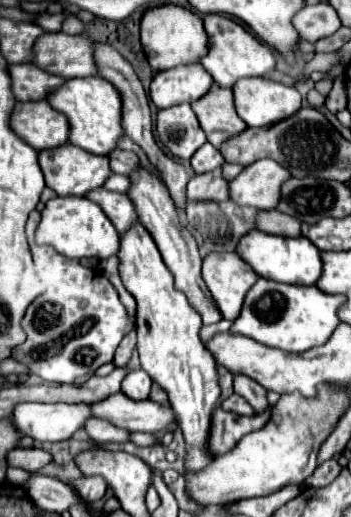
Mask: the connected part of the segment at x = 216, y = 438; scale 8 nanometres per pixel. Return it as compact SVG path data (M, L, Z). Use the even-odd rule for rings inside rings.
M221 407L211 415L211 429L209 429L209 453L223 455L225 451L233 449L233 445L247 433L261 429L269 421L269 411L261 415L243 417L237 413L223 411Z

